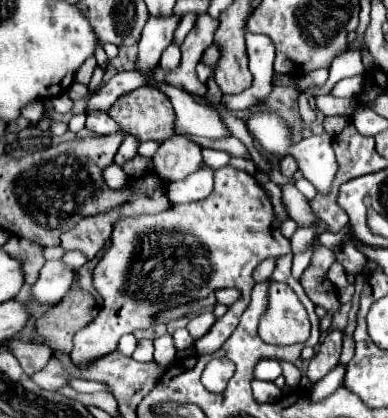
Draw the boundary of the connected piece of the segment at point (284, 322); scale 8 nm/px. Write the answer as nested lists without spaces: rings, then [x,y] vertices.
[[[270,283],[268,307],[260,317],[258,335],[264,343],[294,345],[304,343],[310,335],[308,315],[296,293],[284,283]]]

